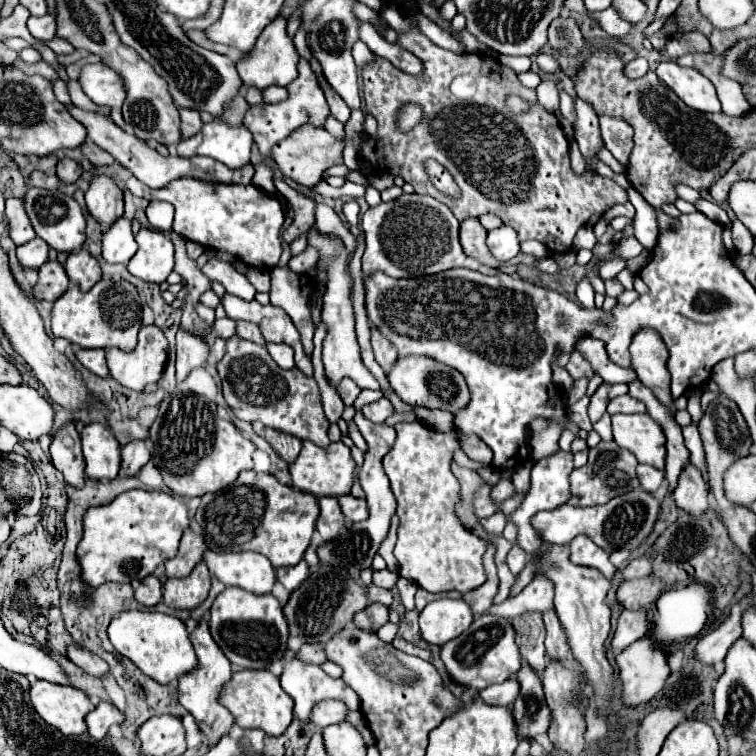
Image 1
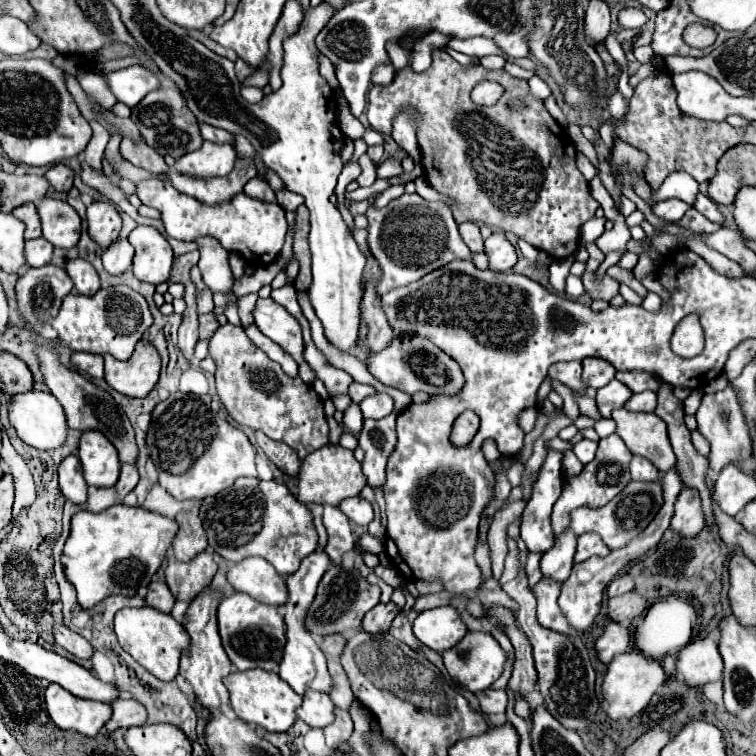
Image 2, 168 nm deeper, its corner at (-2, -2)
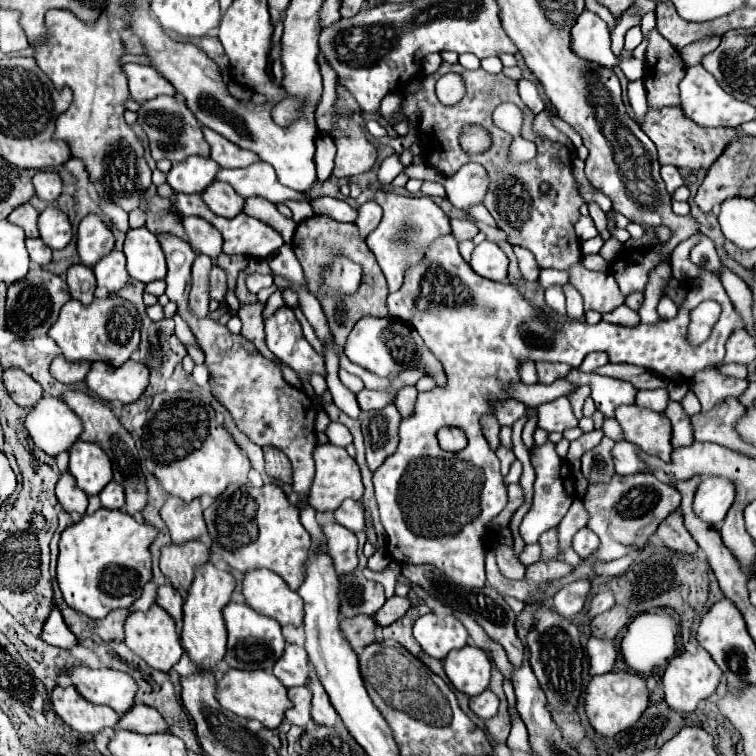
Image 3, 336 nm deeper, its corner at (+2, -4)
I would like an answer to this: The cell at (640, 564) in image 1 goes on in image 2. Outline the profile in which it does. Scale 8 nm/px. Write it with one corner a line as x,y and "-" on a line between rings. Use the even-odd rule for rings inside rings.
622,574
618,578
614,578
606,590
606,594
612,598
612,596
618,596
618,594
624,594
624,592
630,592
634,590
634,582
632,582
632,576
630,574

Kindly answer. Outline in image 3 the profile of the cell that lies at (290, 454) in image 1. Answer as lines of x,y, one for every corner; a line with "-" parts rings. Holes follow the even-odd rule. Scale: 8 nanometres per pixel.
266,446
264,448
264,460
266,460
266,474
280,480
280,482
286,482
286,484
292,484
292,466
290,466
290,460
286,458
284,452
272,448
272,446

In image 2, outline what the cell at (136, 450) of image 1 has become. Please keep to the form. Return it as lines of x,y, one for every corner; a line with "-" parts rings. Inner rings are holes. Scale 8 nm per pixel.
122,464
122,472
120,472
120,478
116,482
116,490
118,490
118,496
124,498
130,490
134,490
138,484
138,468
136,464

